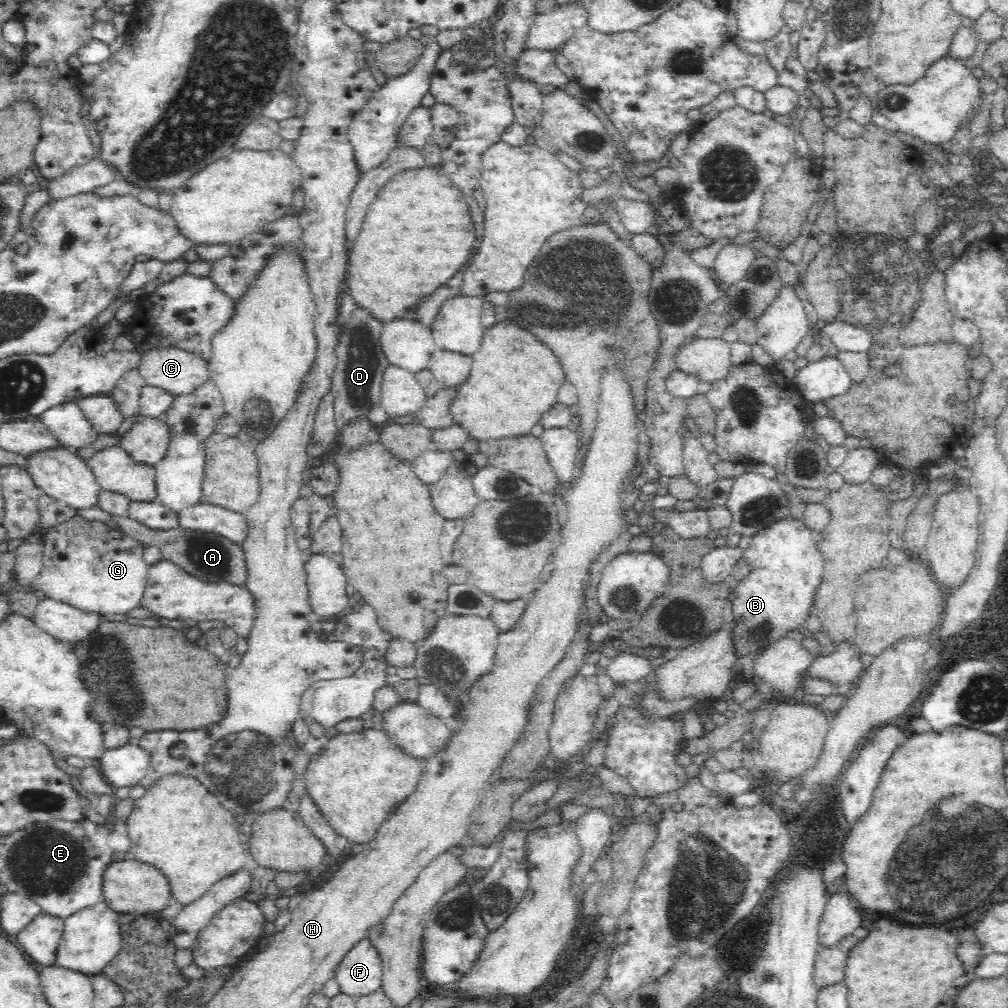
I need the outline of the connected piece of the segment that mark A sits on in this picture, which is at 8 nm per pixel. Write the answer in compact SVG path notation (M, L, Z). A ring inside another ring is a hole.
M112 515L114 526L141 542L145 547L159 548L166 560L172 561L184 572L210 584L228 583L244 586L247 578L247 566L242 545L232 542L222 534L201 530L185 529L180 526L168 530L152 530L142 523L132 520L128 515Z

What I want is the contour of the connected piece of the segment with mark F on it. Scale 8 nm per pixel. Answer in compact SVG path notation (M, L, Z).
M367 938L357 942L334 968L333 979L339 986L339 992L353 998L372 994L381 990L382 965L378 951L370 944Z

